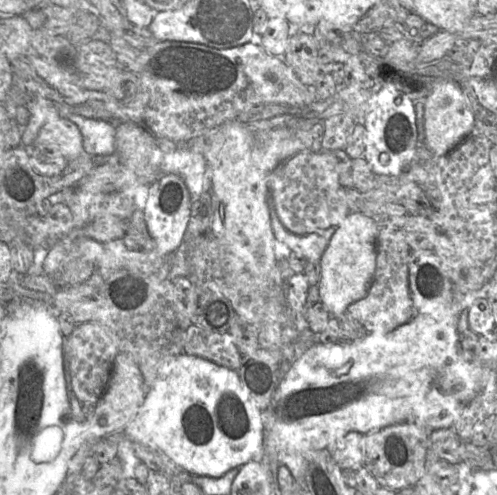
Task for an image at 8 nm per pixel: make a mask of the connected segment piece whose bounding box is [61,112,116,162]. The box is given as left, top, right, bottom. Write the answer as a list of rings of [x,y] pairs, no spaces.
[[[67,113],[67,114],[61,114],[61,117],[64,117],[74,124],[76,124],[82,134],[83,138],[83,148],[85,154],[91,156],[94,158],[95,162],[96,156],[106,156],[113,154],[116,149],[115,144],[115,125],[113,123],[102,120],[102,119],[93,119],[93,118],[87,118],[78,114],[74,113]]]

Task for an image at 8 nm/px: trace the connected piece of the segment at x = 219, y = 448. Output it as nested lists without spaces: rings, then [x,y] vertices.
[[[187,354],[162,361],[141,407],[121,437],[161,450],[193,476],[219,478],[249,461],[265,459],[262,412],[237,372]]]

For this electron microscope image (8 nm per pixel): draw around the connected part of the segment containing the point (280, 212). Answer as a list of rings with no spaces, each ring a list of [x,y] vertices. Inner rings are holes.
[[[302,151],[281,163],[268,175],[268,187],[276,214],[283,226],[296,235],[338,227],[350,214],[346,190],[321,151]]]

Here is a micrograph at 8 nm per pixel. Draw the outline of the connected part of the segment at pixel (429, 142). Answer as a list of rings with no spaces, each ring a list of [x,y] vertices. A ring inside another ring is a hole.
[[[451,78],[436,79],[424,101],[425,145],[434,156],[444,156],[472,134],[476,117],[461,86]]]

